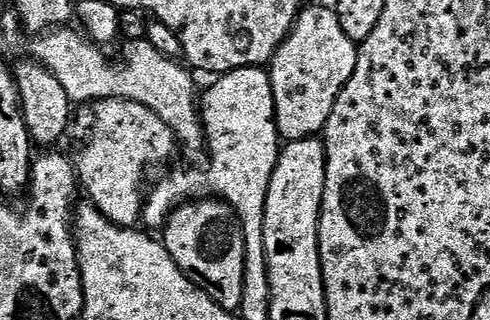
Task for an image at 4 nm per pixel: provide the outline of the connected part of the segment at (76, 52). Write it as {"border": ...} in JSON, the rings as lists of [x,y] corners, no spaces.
{"border":[[[70,25],[61,26],[48,30],[46,34],[38,35],[31,46],[34,61],[41,62],[43,66],[61,80],[61,86],[71,97],[75,104],[94,104],[102,98],[128,98],[129,101],[136,101],[163,118],[169,128],[174,130],[178,141],[185,147],[199,146],[205,142],[205,125],[201,113],[201,94],[195,91],[196,75],[182,61],[165,56],[153,48],[153,44],[146,40],[131,42],[123,50],[123,59],[120,62],[110,62],[107,59],[108,51],[104,47],[94,43],[90,38],[84,36],[78,29],[71,30]]]}

